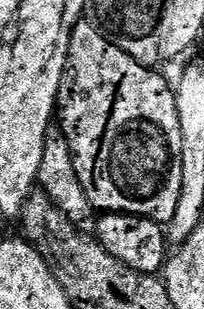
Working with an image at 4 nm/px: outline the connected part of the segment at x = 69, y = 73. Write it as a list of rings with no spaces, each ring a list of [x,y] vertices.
[[[80,20],[72,29],[71,38],[66,47],[66,65],[60,77],[60,93],[58,99],[58,125],[64,132],[68,142],[69,152],[72,154],[73,166],[76,169],[78,180],[85,190],[89,204],[93,211],[111,212],[113,214],[138,214],[141,218],[153,218],[155,222],[168,224],[178,208],[179,196],[182,192],[182,132],[180,131],[179,112],[176,110],[176,99],[173,91],[158,76],[132,58],[131,53],[121,50],[112,40],[109,40],[100,30],[87,20]]]

